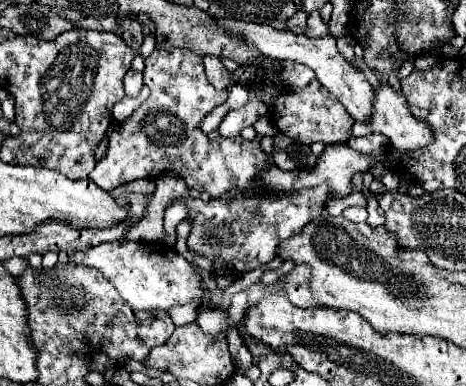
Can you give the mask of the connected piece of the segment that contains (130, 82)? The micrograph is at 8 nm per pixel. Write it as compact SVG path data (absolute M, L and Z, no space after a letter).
M130 70L126 76L124 76L124 90L126 90L126 96L138 96L140 90L142 90L144 82L142 82L142 72L136 72L136 70Z

